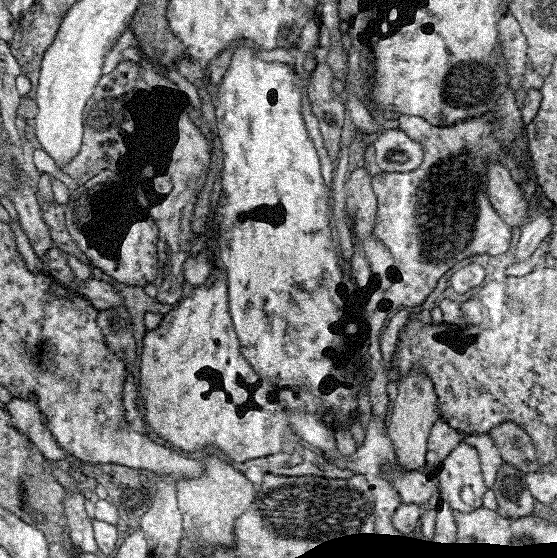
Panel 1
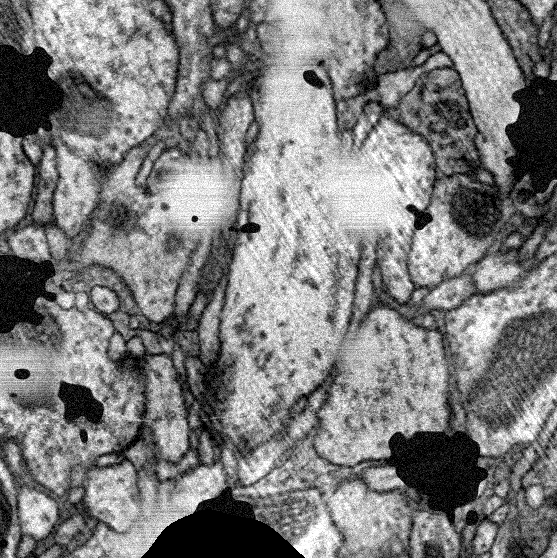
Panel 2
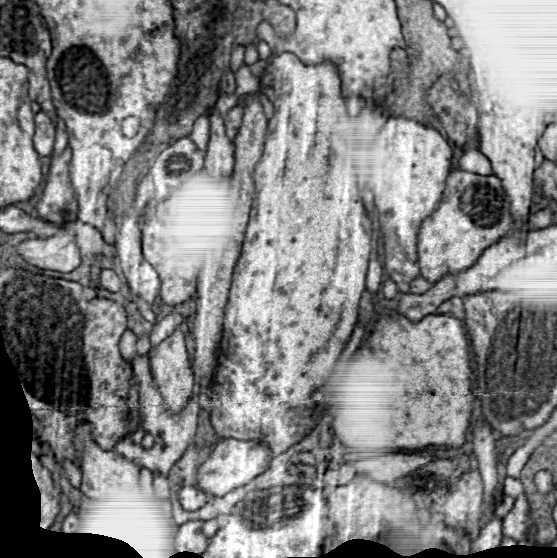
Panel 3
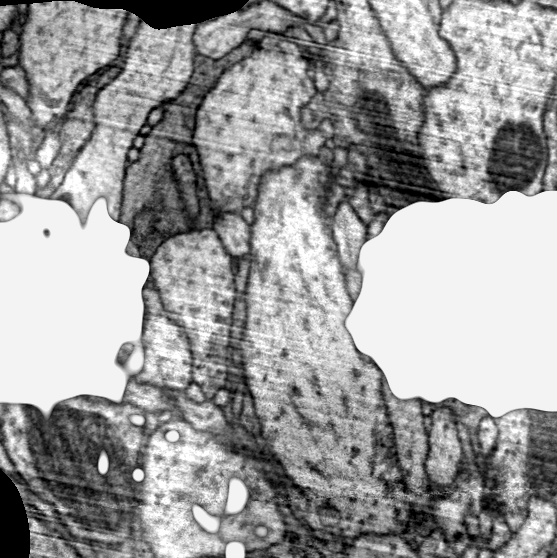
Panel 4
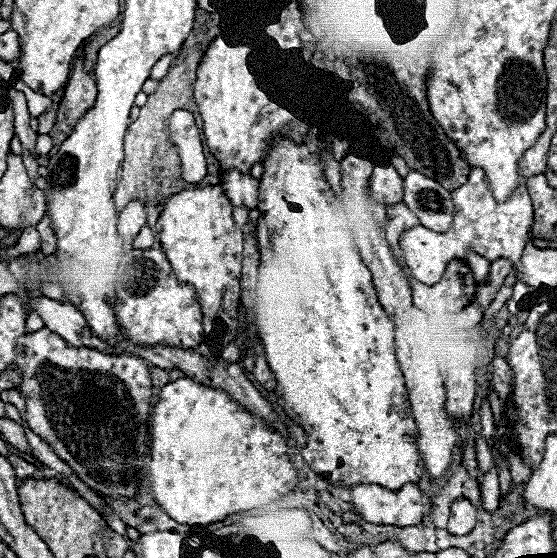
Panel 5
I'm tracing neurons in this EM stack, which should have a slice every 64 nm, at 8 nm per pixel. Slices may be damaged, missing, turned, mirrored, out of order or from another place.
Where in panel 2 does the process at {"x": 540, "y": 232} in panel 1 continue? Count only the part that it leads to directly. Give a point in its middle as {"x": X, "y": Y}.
{"x": 30, "y": 243}

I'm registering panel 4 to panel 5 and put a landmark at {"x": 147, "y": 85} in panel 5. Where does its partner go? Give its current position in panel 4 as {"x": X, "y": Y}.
{"x": 146, "y": 128}

